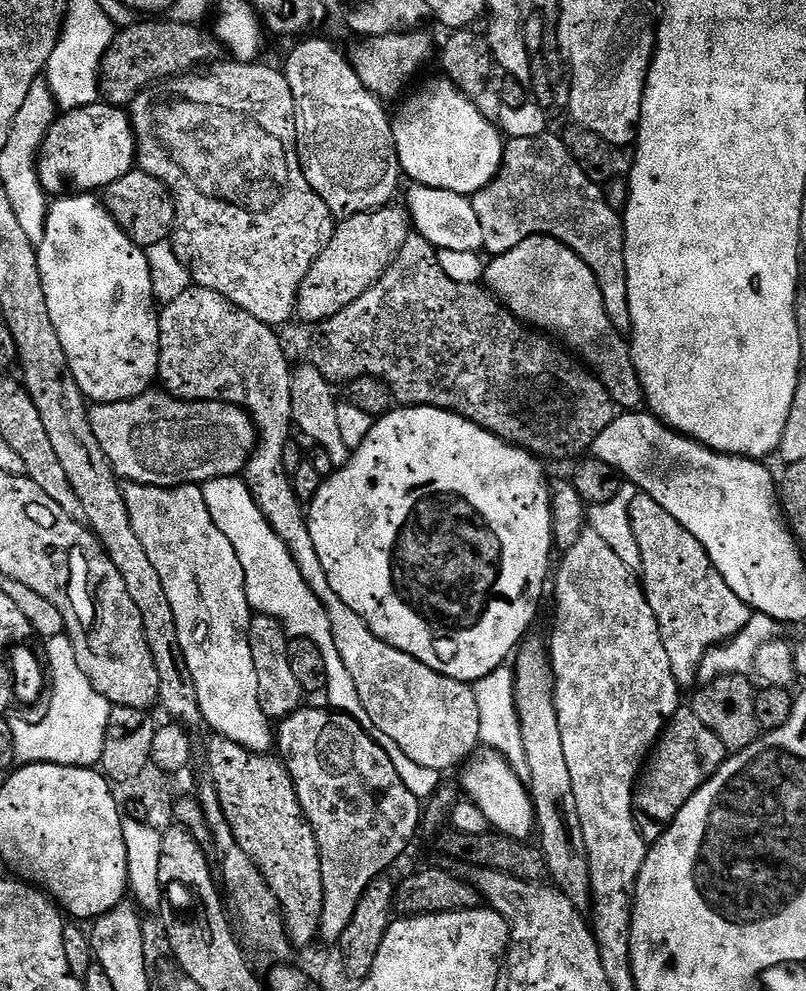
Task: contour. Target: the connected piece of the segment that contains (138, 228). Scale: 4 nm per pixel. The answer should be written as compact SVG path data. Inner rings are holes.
M139 170L127 172L118 182L103 189L102 203L118 226L142 249L168 240L176 221L176 199L158 178Z

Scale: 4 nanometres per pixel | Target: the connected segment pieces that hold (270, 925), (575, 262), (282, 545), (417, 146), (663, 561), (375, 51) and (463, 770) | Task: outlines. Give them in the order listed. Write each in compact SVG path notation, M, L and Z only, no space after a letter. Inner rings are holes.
M204 782L204 785L200 788L200 793L198 793L198 799L200 808L204 811L204 820L208 823L211 843L216 843L216 848L220 851L220 868L218 864L218 872L222 877L222 884L226 889L231 911L238 921L238 928L242 936L242 931L244 931L245 937L243 936L243 939L246 944L246 939L248 939L249 945L247 944L247 947L249 949L251 949L250 947L257 948L262 955L276 960L272 962L287 961L284 959L291 952L294 952L294 945L288 938L288 931L284 925L284 916L280 913L278 902L274 898L274 890L270 890L266 878L262 878L258 866L254 866L250 854L246 854L246 850L242 850L242 846L238 846L238 842L226 822L226 814L222 814L222 802L218 802L218 790L212 783ZM230 899L232 899L232 904ZM238 919L240 919L240 924Z
M531 236L514 250L487 261L483 283L520 321L547 334L575 354L599 376L602 386L620 410L636 410L645 403L644 387L634 366L631 343L610 322L606 302L594 270L553 236Z
M240 476L214 478L206 481L202 487L206 510L210 510L210 516L214 518L218 530L222 530L222 534L230 538L230 546L234 546L238 562L242 562L249 605L259 615L274 616L285 629L303 634L316 643L318 650L322 650L322 658L326 658L327 703L335 711L353 716L367 732L375 733L374 722L370 722L370 714L366 714L362 698L358 698L358 686L354 686L354 678L350 678L350 670L346 670L346 662L342 662L342 654L338 654L338 646L334 646L334 634L326 610L300 573L286 542L272 529L262 510L254 502L247 480Z
M447 78L439 79L422 85L416 93L413 91L399 105L401 108L394 112L391 117L392 133L400 159L400 170L407 179L409 176L409 181L412 184L430 186L438 190L450 190L459 196L471 198L476 193L481 192L499 174L500 165L504 162L506 140L501 129L493 121L492 125L480 113L480 108L476 105L479 103L475 99L461 94L451 80Z
M643 494L636 495L634 502L630 506L630 522L632 523L634 538L638 542L638 550L640 551L640 566L638 572L642 577L646 602L650 602L650 610L654 610L654 618L658 622L658 630L662 634L662 646L666 646L666 654L670 658L670 670L674 674L674 678L676 679L677 684L680 685L681 689L691 689L693 685L697 683L699 666L703 660L703 656L707 654L708 649L727 644L728 641L734 639L735 636L746 626L750 615L750 609L748 605L742 602L742 598L738 598L738 594L734 594L734 590L730 590L730 586L726 586L722 574L718 574L718 570L710 562L708 551L702 546L702 542L698 542L698 538L694 538L694 534L690 534L690 530L686 530L682 527L682 525L669 514L669 512L662 510L662 506L658 506L658 502L654 502L654 498L650 498Z
M424 30L391 32L385 36L360 38L355 42L357 44L352 49L347 49L348 61L358 78L362 78L362 84L384 102L399 101L409 91L408 83L427 66L432 56L432 40Z
M480 750L468 757L459 769L463 795L486 814L489 825L497 833L527 841L536 828L536 808L532 804L529 785L512 769L512 763L500 752Z

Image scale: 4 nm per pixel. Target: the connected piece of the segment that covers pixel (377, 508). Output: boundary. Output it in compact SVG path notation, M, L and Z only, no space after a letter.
M400 406L388 412L385 416L379 417L379 419L373 423L370 434L366 434L362 446L358 446L351 455L349 455L348 461L339 465L336 471L321 483L318 494L310 501L306 508L310 538L314 538L314 550L318 550L318 558L322 562L322 570L326 570L326 578L330 578L330 586L334 590L334 594L338 594L338 598L342 598L342 602L346 602L346 606L350 606L350 610L354 610L354 614L361 616L366 622L366 626L370 626L372 633L378 638L382 638L382 642L386 642L390 646L394 646L398 650L402 650L406 654L418 658L418 662L430 666L430 670L434 670L439 676L463 680L465 682L475 682L486 678L486 674L505 667L507 660L504 659L506 659L507 656L509 659L509 657L515 653L516 649L520 647L525 637L529 635L530 629L528 629L528 627L535 622L536 611L540 608L540 599L544 596L544 583L546 583L547 580L549 583L550 580L550 568L548 572L548 563L552 560L552 552L554 553L554 545L552 542L552 493L550 491L549 477L544 477L543 466L545 467L537 457L526 451L525 448L517 448L515 444L508 444L502 438L495 436L492 432L487 432L482 426L478 426L458 414L447 412L441 408Z

